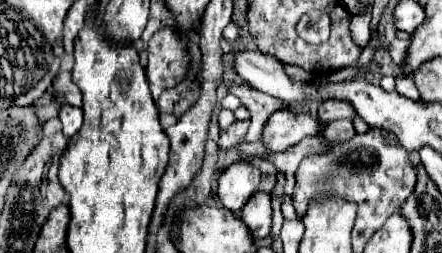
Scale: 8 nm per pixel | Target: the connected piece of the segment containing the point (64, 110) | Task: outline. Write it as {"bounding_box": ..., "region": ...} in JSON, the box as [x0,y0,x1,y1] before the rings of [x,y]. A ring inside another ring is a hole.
{"bounding_box":[59,104,83,138],"region":[[[65,104],[65,106],[61,106],[61,110],[59,110],[59,120],[63,122],[63,134],[65,134],[67,138],[71,138],[73,134],[79,132],[79,128],[81,128],[81,124],[83,124],[83,110],[77,108],[77,106]]]}

